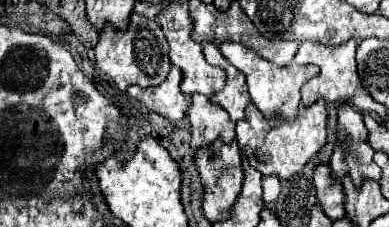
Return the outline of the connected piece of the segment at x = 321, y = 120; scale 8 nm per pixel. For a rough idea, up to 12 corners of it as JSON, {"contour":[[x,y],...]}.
{"contour":[[324,100],[294,120],[250,102],[236,138],[250,166],[288,180],[326,144]]}

